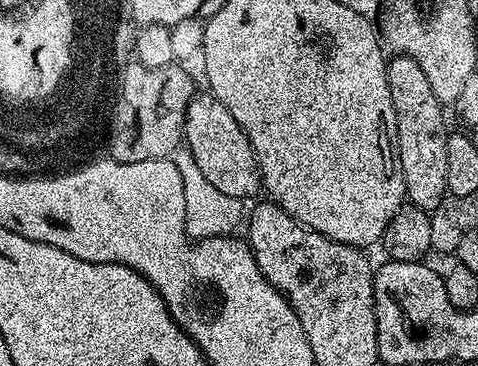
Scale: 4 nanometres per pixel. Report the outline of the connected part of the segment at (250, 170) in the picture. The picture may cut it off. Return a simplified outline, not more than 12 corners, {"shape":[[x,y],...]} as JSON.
{"shape":[[214,95],[186,106],[184,147],[208,183],[250,201],[262,175]]}

